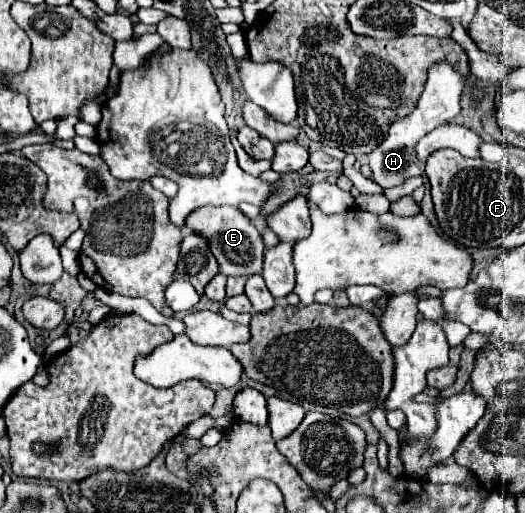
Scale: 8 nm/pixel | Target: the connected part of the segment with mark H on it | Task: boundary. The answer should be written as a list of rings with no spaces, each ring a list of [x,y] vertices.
[[[437,62],[437,64],[431,66],[429,78],[427,78],[427,86],[425,86],[421,98],[417,100],[415,110],[411,114],[403,116],[403,118],[397,118],[391,124],[385,140],[375,150],[371,150],[367,154],[367,162],[369,162],[369,168],[371,168],[371,180],[373,182],[377,182],[383,190],[387,190],[387,188],[393,188],[393,186],[403,184],[407,178],[413,178],[413,176],[421,176],[423,174],[423,168],[421,168],[421,162],[417,158],[415,146],[435,126],[441,126],[445,122],[451,122],[459,114],[459,110],[461,110],[459,98],[461,98],[463,86],[465,86],[465,78],[461,78],[453,70],[451,64]]]

